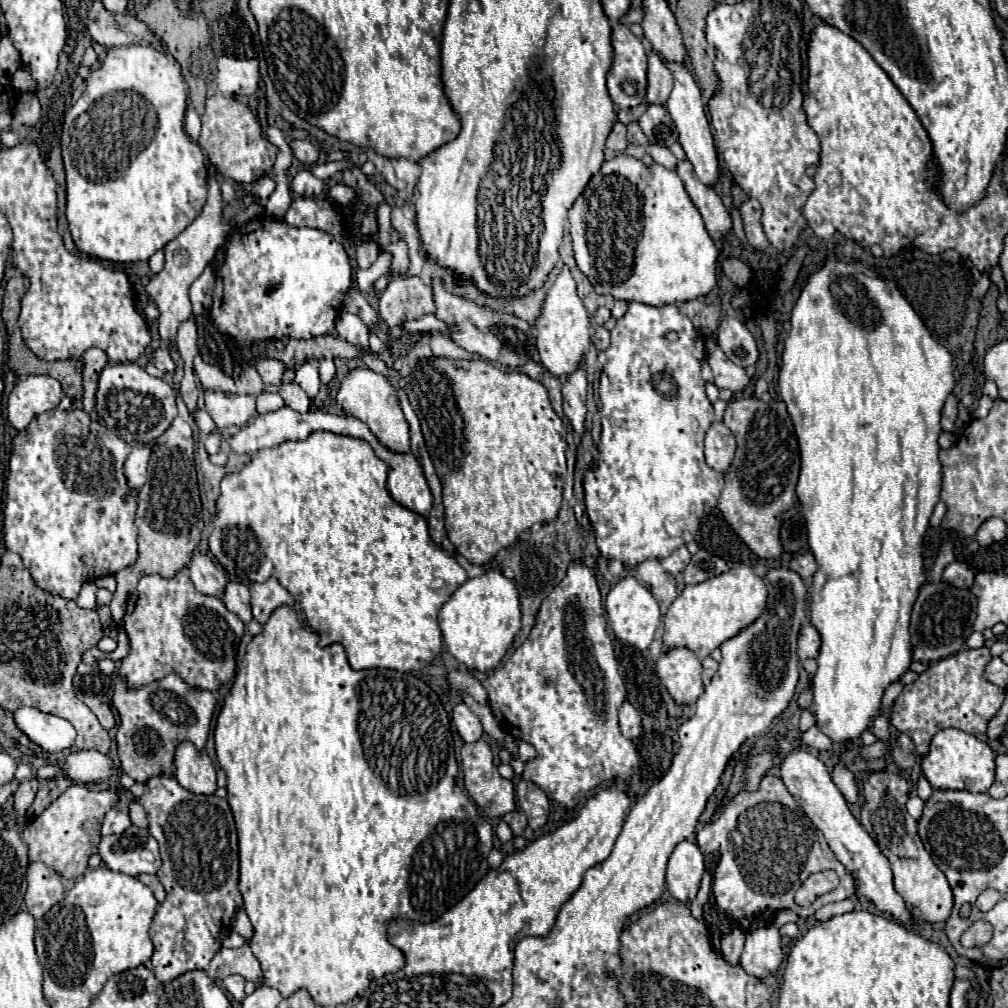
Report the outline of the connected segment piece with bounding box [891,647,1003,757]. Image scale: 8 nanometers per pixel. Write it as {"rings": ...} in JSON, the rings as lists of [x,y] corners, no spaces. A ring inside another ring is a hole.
{"rings":[[[987,647],[967,649],[937,661],[921,673],[917,681],[903,687],[891,711],[891,725],[915,741],[919,757],[929,751],[933,735],[941,729],[957,727],[971,735],[983,735],[987,731],[991,715],[995,715],[1003,703],[1003,689],[983,679],[983,667],[989,661],[991,653]]]}

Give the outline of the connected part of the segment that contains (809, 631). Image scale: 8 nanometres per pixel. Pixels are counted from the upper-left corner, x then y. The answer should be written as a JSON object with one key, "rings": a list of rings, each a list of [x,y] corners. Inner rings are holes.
{"rings":[[[803,623],[801,633],[799,633],[799,659],[805,661],[809,657],[817,657],[819,655],[819,647],[821,647],[821,635],[819,631],[811,625],[811,623]]]}

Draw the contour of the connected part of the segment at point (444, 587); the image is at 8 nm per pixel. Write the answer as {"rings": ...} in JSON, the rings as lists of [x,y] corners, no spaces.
{"rings":[[[313,431],[303,441],[283,441],[277,447],[261,449],[253,453],[251,461],[243,465],[243,469],[227,473],[221,479],[215,529],[209,535],[209,553],[227,569],[231,577],[239,579],[241,583],[265,583],[269,577],[275,577],[301,605],[307,627],[319,635],[319,645],[327,647],[331,643],[341,643],[347,651],[347,657],[353,669],[383,667],[383,669],[395,669],[405,673],[405,671],[419,671],[441,653],[443,641],[441,641],[441,629],[437,627],[437,613],[443,607],[443,603],[447,603],[449,597],[457,591],[457,587],[461,587],[467,581],[467,573],[449,555],[449,551],[435,547],[435,543],[429,537],[429,525],[425,517],[393,501],[393,497],[385,487],[385,481],[387,481],[387,465],[375,457],[375,453],[371,451],[371,445],[363,439],[335,435],[329,431]]]}

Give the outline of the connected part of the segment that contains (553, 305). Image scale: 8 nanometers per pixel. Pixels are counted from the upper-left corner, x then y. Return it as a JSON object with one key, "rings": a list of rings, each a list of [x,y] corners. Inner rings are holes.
{"rings":[[[563,267],[555,285],[547,293],[545,305],[537,319],[537,351],[541,365],[557,379],[565,381],[575,369],[581,367],[585,353],[589,351],[589,315],[575,291],[575,281],[567,267]]]}

